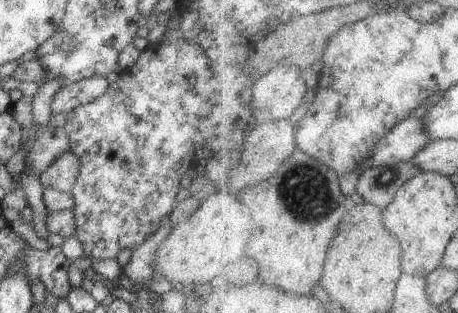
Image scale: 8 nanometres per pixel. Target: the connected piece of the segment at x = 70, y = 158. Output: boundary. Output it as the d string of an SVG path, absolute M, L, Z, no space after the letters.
M71 150L52 162L41 174L40 183L45 189L69 193L79 174L80 160Z

